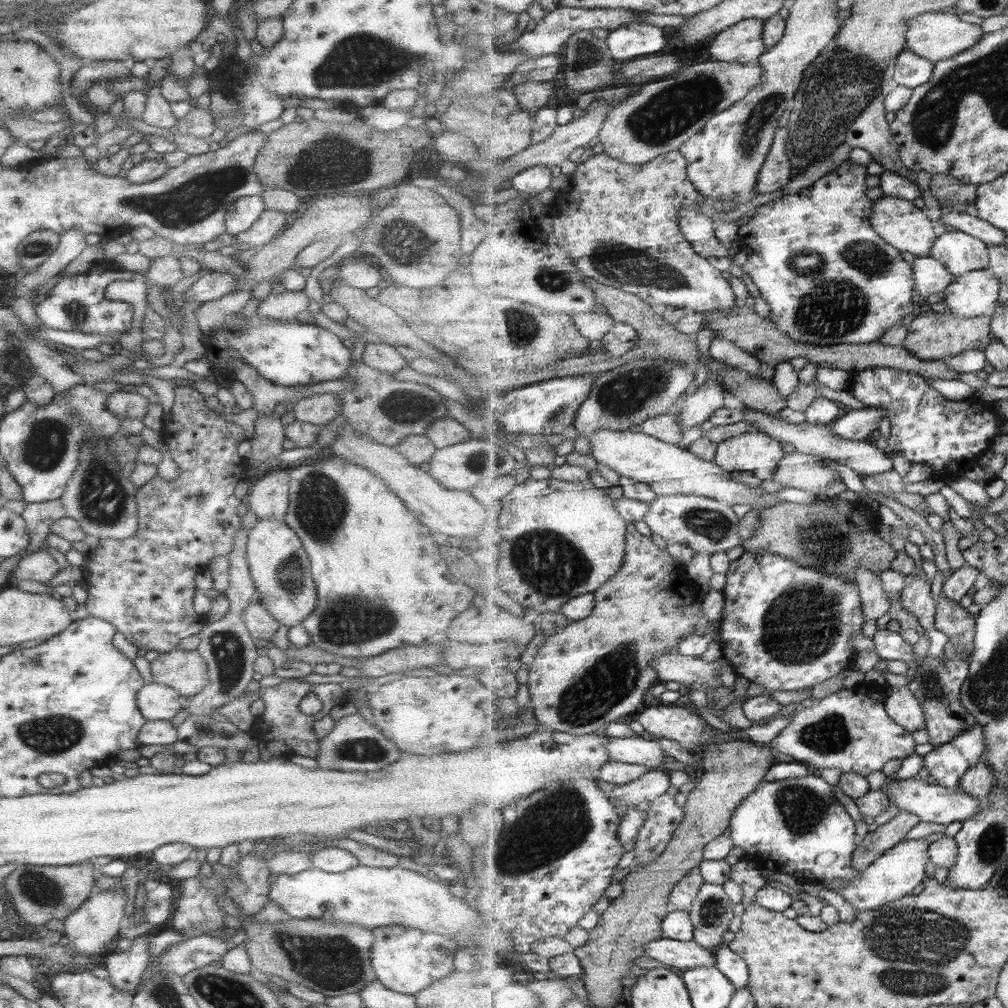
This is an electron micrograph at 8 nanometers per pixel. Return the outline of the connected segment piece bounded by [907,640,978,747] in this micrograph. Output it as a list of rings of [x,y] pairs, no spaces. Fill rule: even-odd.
[[[949,640],[944,647],[941,658],[925,657],[924,661],[917,664],[915,674],[908,687],[920,700],[926,716],[926,730],[930,743],[934,747],[947,745],[958,734],[971,730],[978,722],[975,717],[961,704],[961,687],[970,673],[971,658],[965,651],[960,651],[955,643]]]

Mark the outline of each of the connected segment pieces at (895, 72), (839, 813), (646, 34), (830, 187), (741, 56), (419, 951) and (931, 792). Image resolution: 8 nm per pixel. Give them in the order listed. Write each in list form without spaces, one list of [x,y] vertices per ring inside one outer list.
[[[905,50],[893,63],[890,80],[892,84],[917,88],[923,84],[926,85],[931,80],[935,67],[935,63],[930,62],[927,58],[911,50]]]
[[[818,773],[811,774],[804,777],[797,778],[786,778],[779,781],[767,782],[763,781],[751,796],[748,796],[741,805],[738,806],[737,810],[733,813],[730,822],[730,837],[733,839],[734,846],[743,848],[746,857],[752,860],[760,869],[766,868],[769,870],[779,870],[788,875],[796,877],[797,880],[803,880],[806,882],[821,882],[825,880],[834,880],[832,884],[840,882],[840,880],[852,880],[860,874],[860,870],[856,869],[852,862],[854,862],[854,852],[857,850],[857,844],[859,838],[855,834],[855,820],[851,818],[851,814],[845,810],[845,806],[836,795],[835,787],[825,778],[822,778]]]
[[[633,22],[608,33],[606,44],[612,58],[619,64],[629,63],[648,55],[657,54],[667,46],[663,28]]]
[[[845,161],[829,174],[826,174],[821,180],[814,182],[809,188],[804,188],[801,192],[788,194],[784,197],[769,201],[757,208],[756,215],[740,230],[740,240],[743,249],[748,253],[748,260],[742,266],[742,270],[752,279],[752,283],[758,287],[761,297],[769,304],[772,312],[771,320],[779,327],[779,330],[786,332],[791,338],[802,343],[811,343],[814,345],[829,346],[838,344],[871,344],[878,342],[879,338],[893,329],[897,322],[901,322],[907,314],[915,310],[916,280],[914,277],[914,267],[909,264],[903,254],[895,245],[889,244],[874,229],[871,222],[871,213],[874,211],[874,200],[867,196],[868,184],[866,183],[867,168],[864,165]]]
[[[753,18],[719,32],[714,40],[707,44],[713,61],[758,64],[759,58],[766,55],[768,50],[763,38],[763,25],[765,21]]]
[[[399,926],[377,927],[371,930],[373,945],[369,949],[369,964],[373,968],[375,979],[391,992],[399,992],[413,996],[427,986],[433,980],[445,978],[451,972],[451,956],[455,946],[445,936],[421,933],[414,928]]]
[[[919,776],[912,779],[899,779],[891,781],[886,788],[886,793],[900,811],[916,814],[923,822],[934,822],[949,826],[953,822],[968,821],[982,809],[982,798],[975,798],[963,790],[945,788],[939,784],[929,784]]]

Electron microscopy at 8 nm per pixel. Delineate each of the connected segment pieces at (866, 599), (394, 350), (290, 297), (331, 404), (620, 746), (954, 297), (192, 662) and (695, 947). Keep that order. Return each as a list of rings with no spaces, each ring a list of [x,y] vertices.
[[[857,567],[854,574],[856,574],[856,583],[862,596],[863,613],[866,614],[866,620],[876,620],[883,614],[890,613],[891,602],[889,602],[880,575],[867,567]]]
[[[365,343],[360,362],[390,375],[406,365],[397,346],[386,343]]]
[[[302,290],[267,295],[257,306],[255,314],[263,318],[288,321],[294,319],[295,314],[305,312],[309,300]]]
[[[338,393],[313,394],[293,402],[291,412],[297,422],[321,428],[338,415]]]
[[[652,737],[609,738],[607,749],[617,762],[648,766],[651,770],[664,769],[665,750]]]
[[[987,269],[961,275],[944,290],[949,313],[963,318],[995,314],[1002,284]]]
[[[175,648],[159,653],[149,668],[151,682],[176,690],[183,699],[197,694],[207,684],[205,661],[194,650]]]
[[[662,937],[647,945],[645,954],[659,960],[665,966],[673,966],[683,972],[717,965],[714,950],[707,949],[694,941],[671,941],[669,938]]]

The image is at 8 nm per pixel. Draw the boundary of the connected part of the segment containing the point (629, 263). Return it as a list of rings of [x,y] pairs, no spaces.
[[[679,150],[658,156],[647,164],[625,164],[604,151],[591,155],[577,166],[569,188],[560,192],[551,204],[552,237],[568,251],[586,277],[640,296],[658,309],[669,304],[700,313],[733,312],[737,300],[729,279],[723,278],[712,260],[699,256],[680,227],[680,210],[689,207],[699,211],[697,200],[706,198],[689,180],[687,167],[687,157]]]

